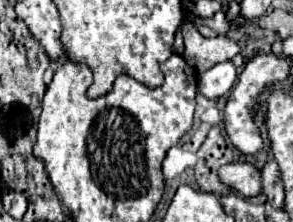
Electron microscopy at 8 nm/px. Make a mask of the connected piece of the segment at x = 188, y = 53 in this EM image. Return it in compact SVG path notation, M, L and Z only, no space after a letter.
M184 22L182 34L184 34L184 46L186 46L184 60L198 72L212 68L214 64L232 60L240 52L240 46L226 36L204 38L192 22Z

